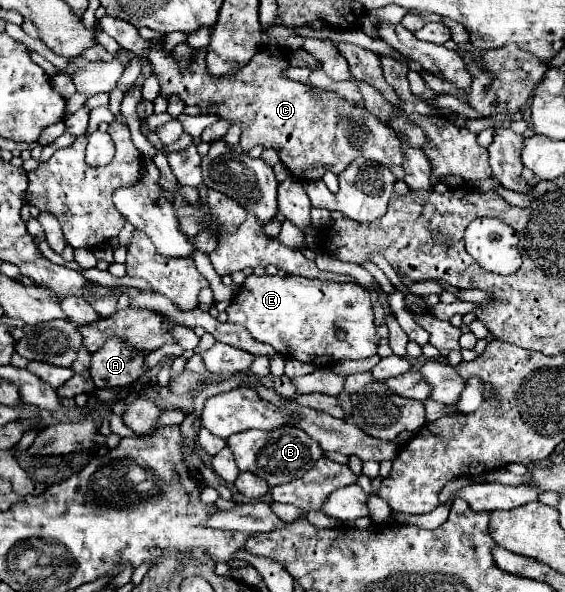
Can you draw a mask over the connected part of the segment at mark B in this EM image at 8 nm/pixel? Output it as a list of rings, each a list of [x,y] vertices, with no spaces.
[[[281,428],[281,430],[245,430],[227,438],[227,446],[235,456],[241,472],[253,472],[261,476],[271,488],[301,478],[309,472],[315,462],[323,456],[323,450],[313,438],[309,438],[301,428]]]

